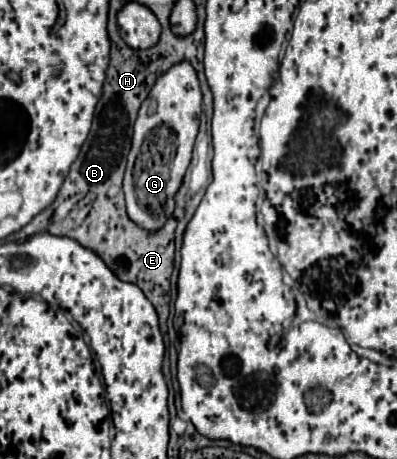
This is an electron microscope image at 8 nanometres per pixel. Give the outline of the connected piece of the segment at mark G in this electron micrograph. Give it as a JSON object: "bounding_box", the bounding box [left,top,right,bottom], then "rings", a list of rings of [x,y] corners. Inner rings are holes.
{"bounding_box":[123,60,203,232],"rings":[[[187,60],[173,64],[167,72],[163,72],[141,104],[133,128],[135,132],[123,180],[127,214],[137,226],[153,232],[159,230],[171,216],[175,206],[173,196],[179,190],[183,174],[191,160],[193,142],[199,130],[201,106],[203,94],[199,88],[199,78],[195,68]]]}

